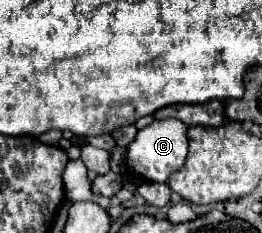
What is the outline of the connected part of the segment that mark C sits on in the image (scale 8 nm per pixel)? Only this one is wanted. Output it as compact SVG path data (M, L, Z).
M178 119L154 121L148 127L140 129L138 135L134 137L134 141L128 145L128 153L126 153L128 169L136 175L142 175L148 181L166 183L168 177L184 165L184 159L188 153L186 131L188 131L188 127Z

